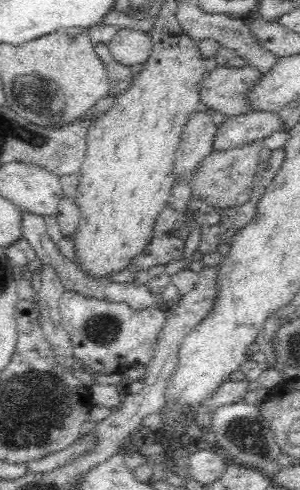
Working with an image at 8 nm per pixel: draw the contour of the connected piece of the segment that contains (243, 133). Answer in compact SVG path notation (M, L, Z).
M255 111L250 114L230 116L218 126L212 151L242 147L250 141L265 139L274 131L284 131L284 126L279 113Z

